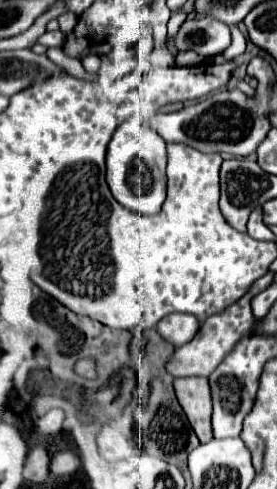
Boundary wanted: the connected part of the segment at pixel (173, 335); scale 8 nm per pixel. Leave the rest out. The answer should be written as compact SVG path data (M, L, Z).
M171 314L159 320L155 330L173 346L179 346L195 336L195 332L199 330L199 322L195 322L191 314Z

